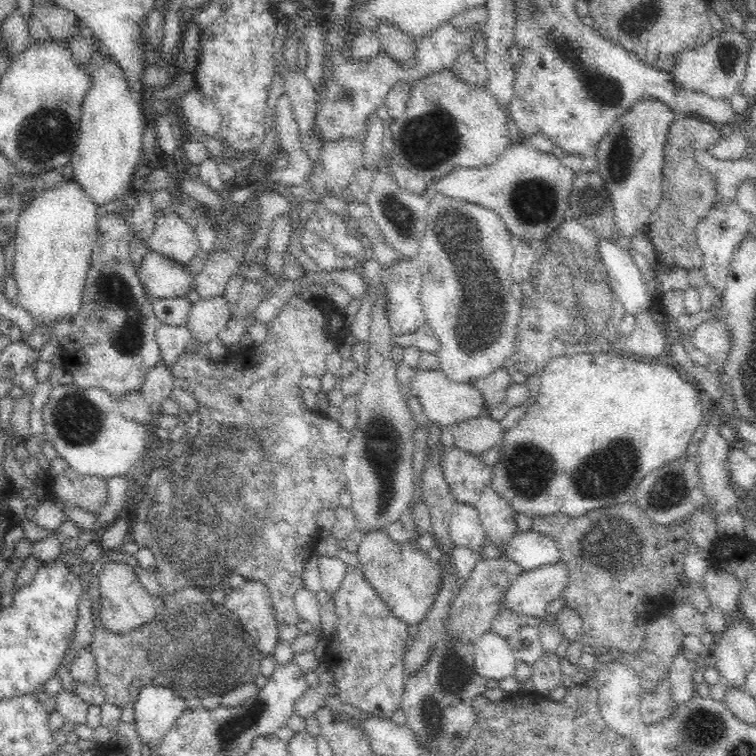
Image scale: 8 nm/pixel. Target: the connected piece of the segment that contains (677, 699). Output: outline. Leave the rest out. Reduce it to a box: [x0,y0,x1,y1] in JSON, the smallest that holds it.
[669,651,696,706]

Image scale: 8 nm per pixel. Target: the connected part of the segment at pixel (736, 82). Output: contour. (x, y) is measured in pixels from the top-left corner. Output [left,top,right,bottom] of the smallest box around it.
[670,28,751,99]

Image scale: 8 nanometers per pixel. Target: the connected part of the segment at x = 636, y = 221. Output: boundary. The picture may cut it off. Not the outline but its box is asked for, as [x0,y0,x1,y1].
[595,96,674,238]

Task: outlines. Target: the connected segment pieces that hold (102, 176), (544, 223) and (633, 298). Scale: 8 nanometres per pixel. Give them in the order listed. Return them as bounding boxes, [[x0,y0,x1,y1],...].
[[70,52,147,206],[424,143,577,242],[598,240,654,318]]

